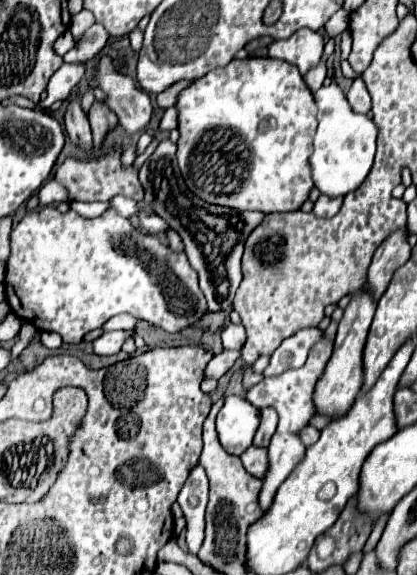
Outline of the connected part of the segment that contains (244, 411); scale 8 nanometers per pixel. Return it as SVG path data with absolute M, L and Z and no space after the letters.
M236 395L224 397L224 405L216 417L222 447L226 447L226 451L230 451L232 455L242 455L242 451L252 445L258 421L258 409L246 403L246 399Z

